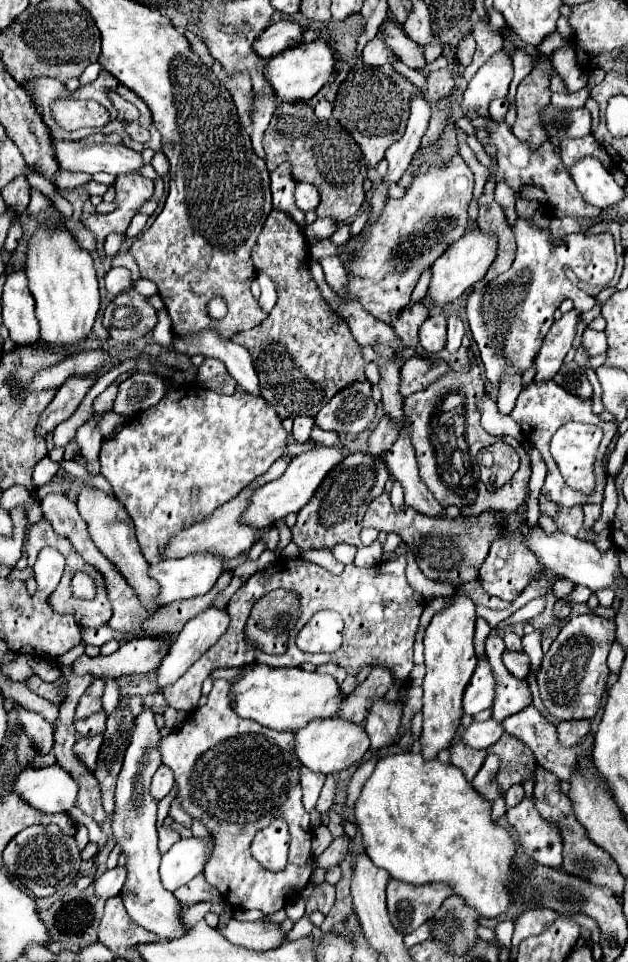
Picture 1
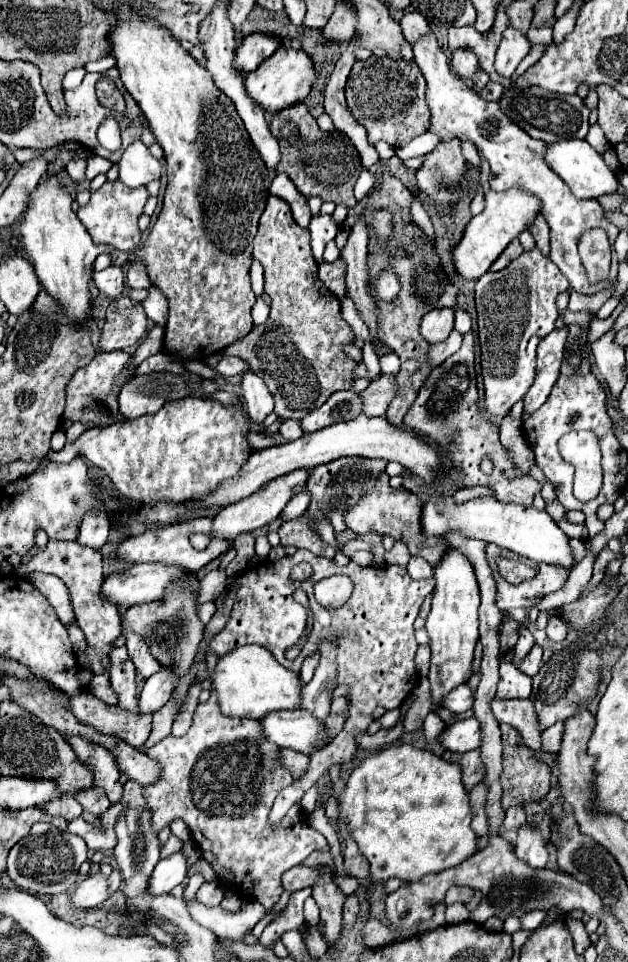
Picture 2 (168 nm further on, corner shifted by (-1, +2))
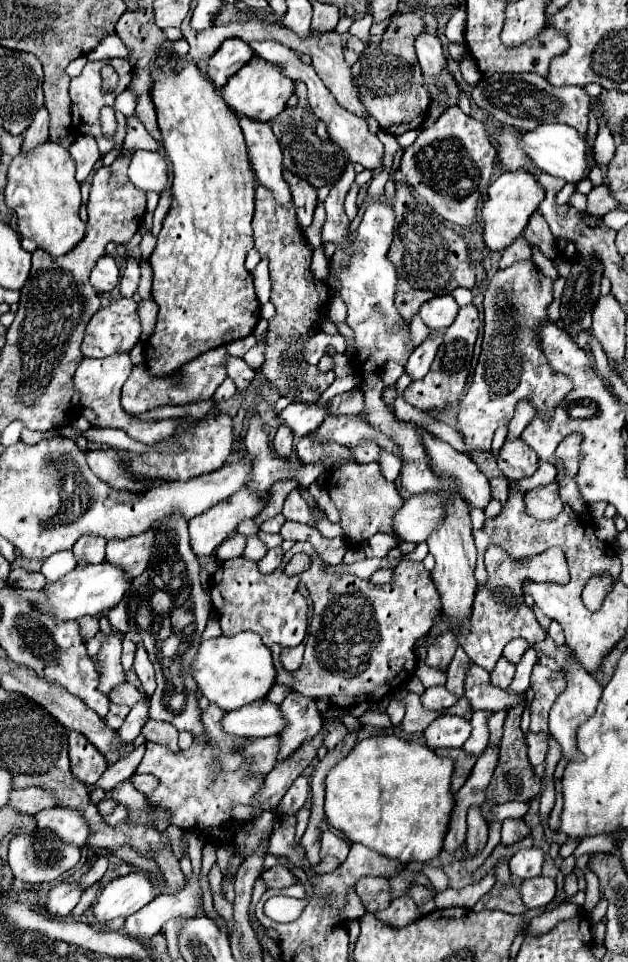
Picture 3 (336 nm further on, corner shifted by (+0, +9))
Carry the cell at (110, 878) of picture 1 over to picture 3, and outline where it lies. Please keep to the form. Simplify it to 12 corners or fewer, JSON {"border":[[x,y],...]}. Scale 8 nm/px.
{"border":[[59,883],[49,891],[47,911],[69,915],[79,903],[79,883]]}

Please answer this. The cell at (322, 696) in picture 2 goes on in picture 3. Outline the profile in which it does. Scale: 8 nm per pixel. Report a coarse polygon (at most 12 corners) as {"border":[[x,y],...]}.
{"border":[[301,693],[281,703],[287,729],[279,735],[279,761],[317,735],[323,719]]}

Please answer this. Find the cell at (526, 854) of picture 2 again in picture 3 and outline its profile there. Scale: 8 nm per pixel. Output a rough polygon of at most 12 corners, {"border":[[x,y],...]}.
{"border":[[525,847],[509,859],[521,879],[541,875],[543,851]]}

